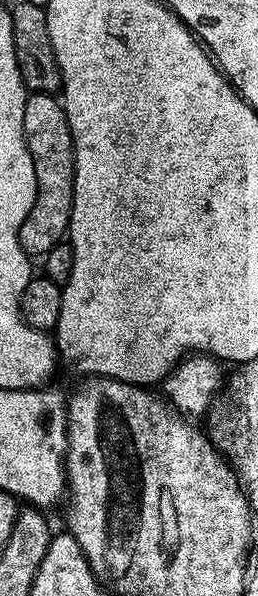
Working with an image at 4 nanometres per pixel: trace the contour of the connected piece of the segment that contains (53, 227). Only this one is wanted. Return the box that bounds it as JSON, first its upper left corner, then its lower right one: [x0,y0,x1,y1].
[18,92,74,258]

